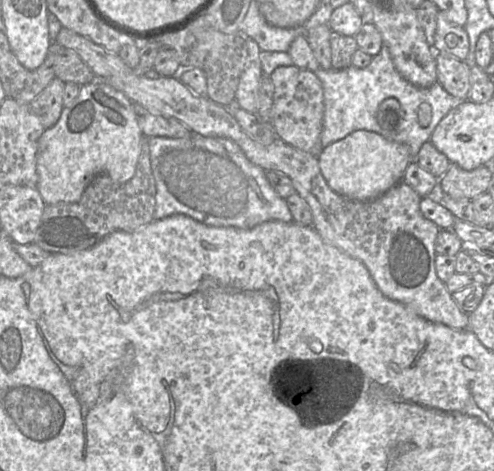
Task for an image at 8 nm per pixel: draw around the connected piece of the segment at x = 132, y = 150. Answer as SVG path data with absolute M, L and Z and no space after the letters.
M95 80L80 87L78 96L64 107L58 122L45 129L39 139L36 188L46 205L78 201L90 182L99 174L107 174L119 183L125 183L134 176L143 133L133 111L133 104L123 92L101 81Z

